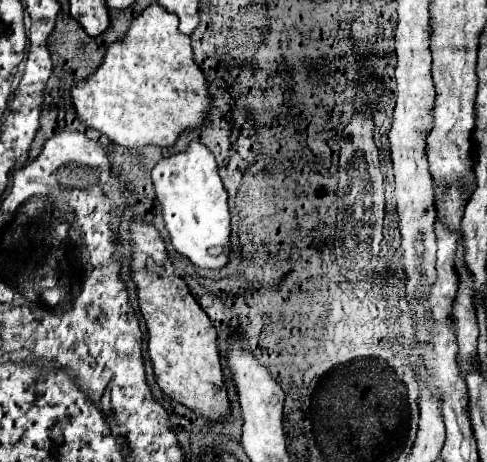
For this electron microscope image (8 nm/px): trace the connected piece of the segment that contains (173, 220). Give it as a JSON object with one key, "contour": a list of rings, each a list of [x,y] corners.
{"contour":[[[192,140],[186,150],[156,162],[152,182],[174,250],[200,268],[222,268],[230,252],[230,210],[214,154]]]}

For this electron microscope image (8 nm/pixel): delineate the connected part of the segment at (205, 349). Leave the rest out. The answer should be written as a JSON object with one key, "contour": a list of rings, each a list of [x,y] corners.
{"contour":[[[132,218],[130,238],[130,278],[136,284],[140,312],[148,328],[148,354],[158,386],[168,398],[182,402],[210,420],[224,418],[228,414],[228,394],[216,348],[216,330],[210,318],[198,306],[186,282],[174,272],[164,240],[154,224]]]}

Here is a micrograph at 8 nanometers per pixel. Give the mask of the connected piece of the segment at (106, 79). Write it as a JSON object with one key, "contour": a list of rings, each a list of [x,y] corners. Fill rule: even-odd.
{"contour":[[[152,2],[130,24],[124,38],[110,44],[104,52],[104,60],[98,70],[70,90],[78,118],[88,128],[106,134],[110,142],[126,148],[142,148],[146,144],[172,146],[174,140],[188,128],[200,128],[206,122],[210,110],[210,94],[202,70],[192,60],[190,36],[178,30],[178,16],[166,12],[160,4]]]}

